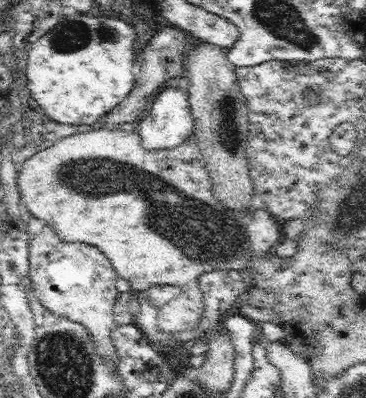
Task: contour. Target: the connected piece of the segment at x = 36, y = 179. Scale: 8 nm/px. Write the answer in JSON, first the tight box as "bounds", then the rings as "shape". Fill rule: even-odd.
{"bounds":[17,129,282,334],"shape":[[[97,129],[97,131],[87,131],[87,133],[75,133],[75,135],[65,137],[65,139],[57,141],[55,145],[43,149],[43,151],[40,150],[39,153],[28,158],[21,167],[17,168],[17,175],[18,188],[21,194],[21,208],[24,212],[27,212],[28,215],[37,220],[46,221],[46,227],[53,228],[57,232],[57,236],[66,243],[81,242],[97,247],[109,259],[109,262],[115,268],[115,272],[117,272],[117,277],[122,277],[129,281],[131,289],[141,292],[153,285],[178,285],[182,289],[181,295],[178,295],[169,303],[165,303],[156,312],[155,318],[158,321],[159,330],[163,331],[163,333],[173,334],[192,331],[200,325],[205,304],[203,304],[203,294],[201,293],[201,288],[199,288],[198,281],[203,273],[209,273],[217,269],[222,269],[223,271],[231,269],[241,271],[246,269],[253,257],[263,258],[267,256],[269,252],[273,252],[281,241],[280,234],[282,229],[276,223],[276,218],[265,207],[257,209],[253,213],[250,213],[250,211],[247,211],[247,213],[239,211],[238,213],[233,211],[233,209],[227,209],[219,199],[215,199],[211,177],[207,168],[205,168],[205,160],[203,160],[203,154],[201,154],[199,146],[197,146],[195,135],[189,136],[182,144],[174,148],[147,150],[141,146],[141,135],[139,135],[137,130],[128,132]],[[151,191],[163,191],[163,201],[167,201],[167,203],[155,203],[153,197],[151,197]]]}

